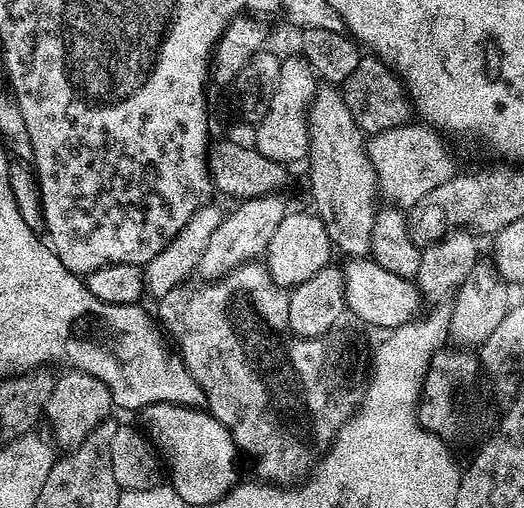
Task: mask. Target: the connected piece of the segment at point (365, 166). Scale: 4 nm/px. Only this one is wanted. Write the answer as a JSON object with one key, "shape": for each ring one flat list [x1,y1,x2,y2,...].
{"shape":[[320,85,316,89,314,99,310,102,308,112,308,133,310,134,310,199,314,202,313,214,320,217,326,227,335,252,343,251,343,256,360,259,370,255,372,241,372,225,376,214,374,202,379,202,380,192,378,178,374,166,366,156,366,139,363,131,352,121,352,113,348,113,348,105,344,105,341,90,334,85]]}

